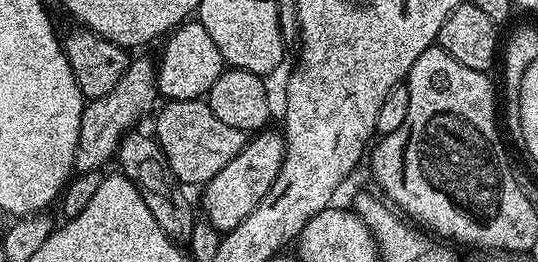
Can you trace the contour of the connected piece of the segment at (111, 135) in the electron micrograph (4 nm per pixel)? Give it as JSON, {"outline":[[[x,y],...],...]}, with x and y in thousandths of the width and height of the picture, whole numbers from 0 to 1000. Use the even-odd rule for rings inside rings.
{"outline":[[[264,210],[258,225],[242,225],[234,260],[227,267],[223,309],[208,324],[193,370],[165,382],[152,412],[149,447],[149,523],[138,603],[138,653],[191,649],[197,618],[210,611],[219,588],[219,561],[236,508],[247,504],[249,485],[279,420],[288,420],[286,389],[296,389],[294,355],[294,260],[288,229]]]}

